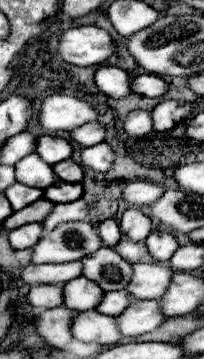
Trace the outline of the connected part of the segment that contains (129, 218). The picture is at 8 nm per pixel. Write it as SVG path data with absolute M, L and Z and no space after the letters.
M130 208L124 212L122 220L120 220L120 230L134 242L140 242L140 240L146 240L148 238L148 232L152 230L152 222L150 218L138 210L138 208Z

